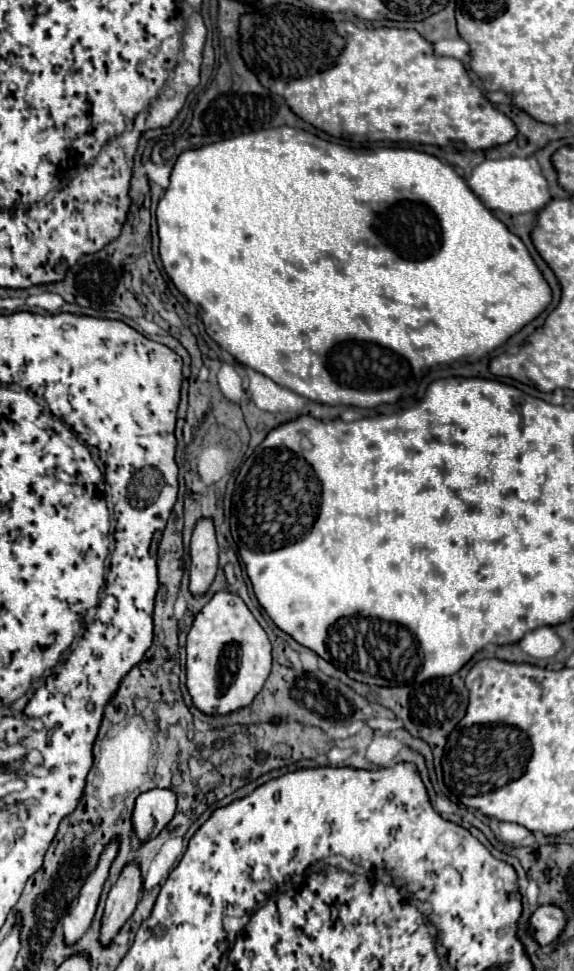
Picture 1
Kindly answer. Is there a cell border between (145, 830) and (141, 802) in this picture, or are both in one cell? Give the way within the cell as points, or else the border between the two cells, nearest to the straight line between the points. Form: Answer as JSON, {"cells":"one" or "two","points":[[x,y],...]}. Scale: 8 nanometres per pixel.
{"cells":"one","points":[[141,816]]}

